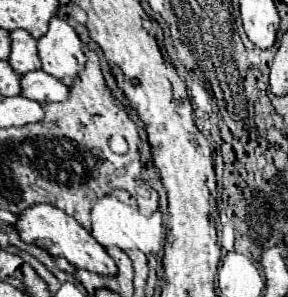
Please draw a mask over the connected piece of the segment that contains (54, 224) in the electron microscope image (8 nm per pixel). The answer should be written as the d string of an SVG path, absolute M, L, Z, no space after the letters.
M54 205L28 207L16 221L16 229L20 231L22 241L38 245L54 257L64 257L68 263L72 263L78 269L86 269L86 271L98 273L98 275L114 275L118 271L114 259L106 253L106 249L102 245L98 245L98 241L94 241L94 237L72 215L64 213L62 209L58 209Z

